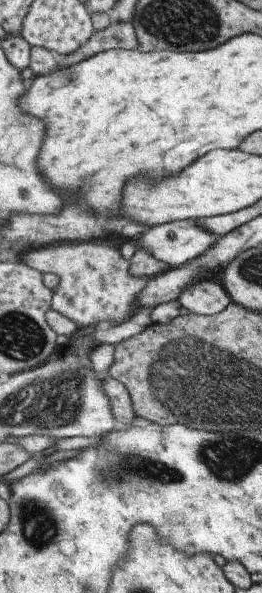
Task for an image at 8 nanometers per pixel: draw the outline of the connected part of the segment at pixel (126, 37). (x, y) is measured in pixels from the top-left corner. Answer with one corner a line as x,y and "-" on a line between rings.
114,20
106,30
95,31
86,45
67,56
61,56
59,68
86,61
109,49
140,49
140,42
131,21

